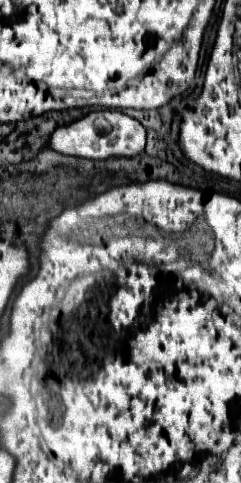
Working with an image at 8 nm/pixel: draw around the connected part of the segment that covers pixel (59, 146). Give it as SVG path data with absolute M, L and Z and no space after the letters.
M118 110L90 112L68 126L58 126L48 140L48 146L60 154L92 160L104 160L110 156L134 156L144 152L144 144L146 144L146 128L138 120Z

